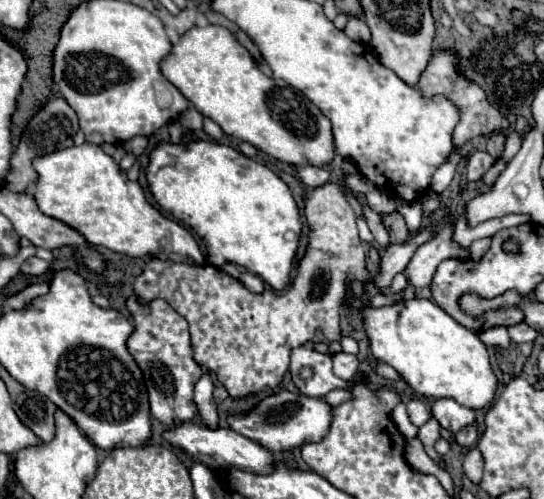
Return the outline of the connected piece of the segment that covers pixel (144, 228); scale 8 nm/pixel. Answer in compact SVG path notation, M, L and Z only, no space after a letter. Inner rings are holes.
M81 144L47 154L33 162L39 172L35 186L35 200L41 212L61 218L61 222L73 226L77 232L95 244L131 258L155 256L161 260L203 264L205 256L199 250L191 232L175 220L165 218L153 208L139 182L131 182L125 172L107 156L97 144Z

